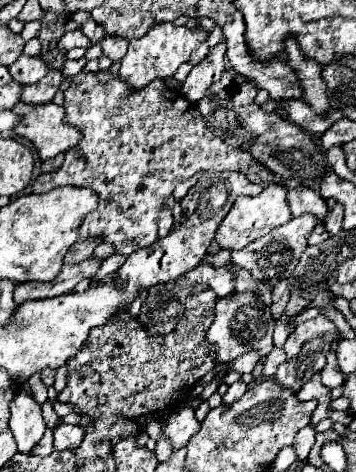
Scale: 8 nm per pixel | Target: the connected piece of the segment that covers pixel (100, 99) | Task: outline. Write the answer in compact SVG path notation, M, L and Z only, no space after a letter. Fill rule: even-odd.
M82 70L74 76L64 76L60 90L64 92L66 120L82 132L78 146L66 152L64 164L50 174L40 174L34 180L32 192L44 194L58 186L86 186L100 196L100 204L90 212L80 236L102 236L112 242L116 252L128 256L156 242L158 214L166 208L178 182L196 172L244 172L254 184L282 184L288 190L288 206L292 216L304 212L324 220L328 206L320 194L302 186L302 180L280 178L248 156L248 152L232 150L224 140L214 136L200 112L178 90L168 88L164 80L154 80L146 88L126 96L126 84L100 82L94 72Z

